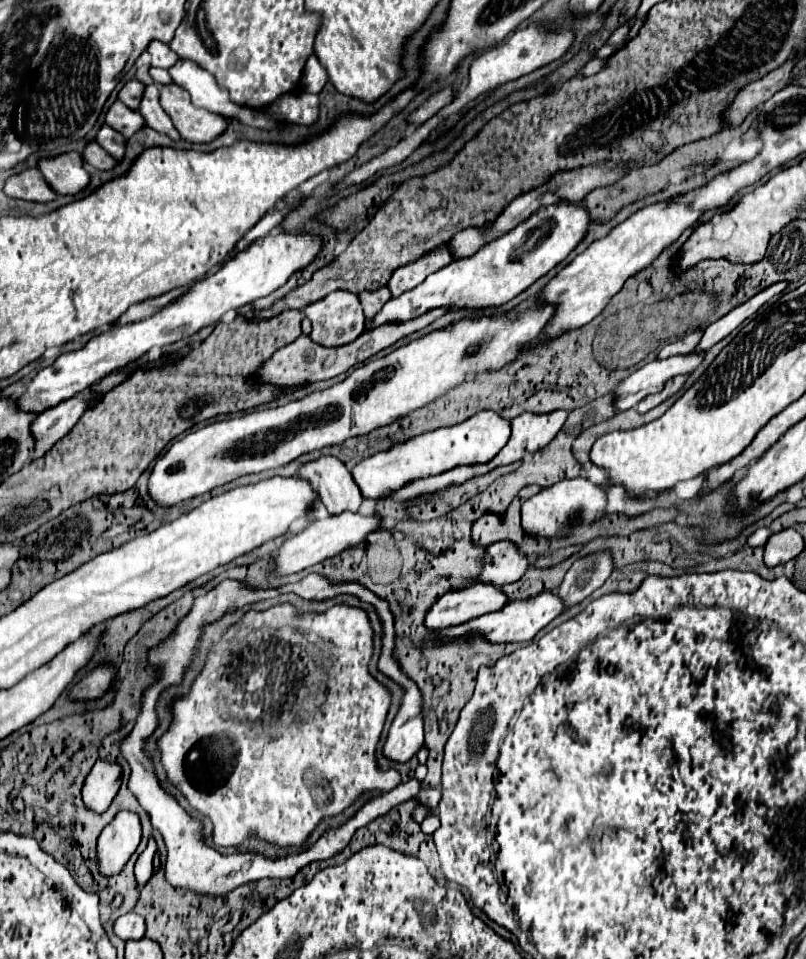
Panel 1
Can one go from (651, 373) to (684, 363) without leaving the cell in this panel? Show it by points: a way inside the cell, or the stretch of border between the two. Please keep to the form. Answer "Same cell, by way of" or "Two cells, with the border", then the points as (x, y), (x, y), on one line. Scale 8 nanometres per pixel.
Same cell, by way of (667, 371)

